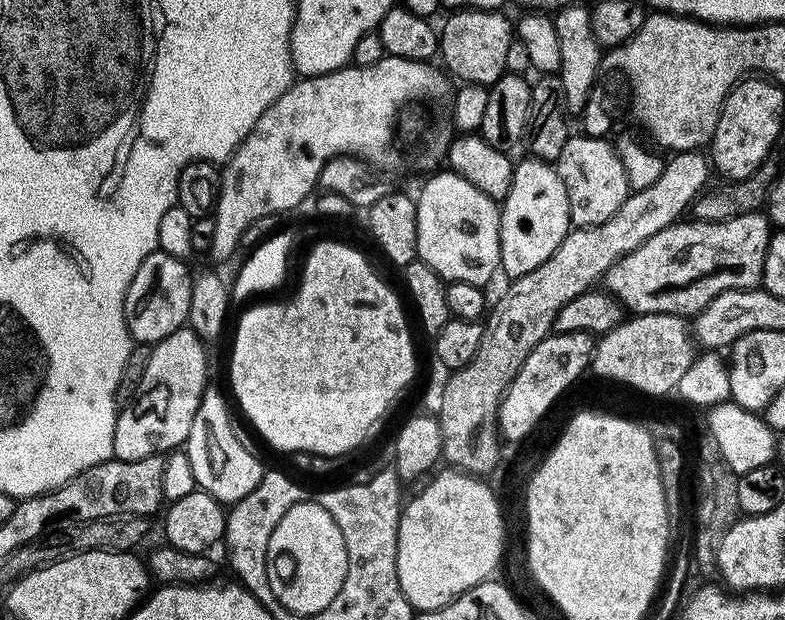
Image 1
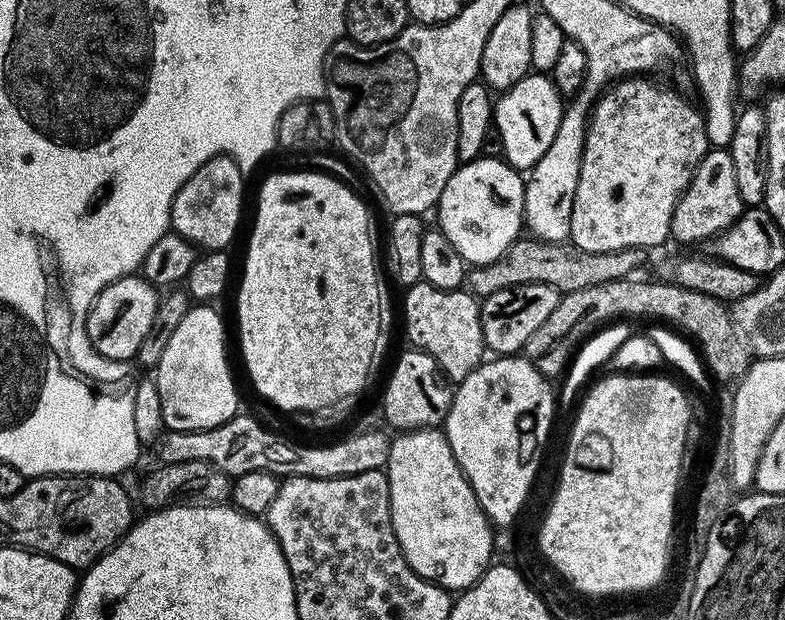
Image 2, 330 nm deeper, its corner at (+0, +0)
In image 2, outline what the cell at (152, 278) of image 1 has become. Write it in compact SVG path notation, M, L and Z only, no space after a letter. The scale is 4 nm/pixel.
M140 274L124 276L106 285L96 295L84 323L84 329L94 351L108 360L117 362L131 361L136 357L142 340L150 335L156 326L157 312L162 301L161 297L156 295L156 285L145 280Z

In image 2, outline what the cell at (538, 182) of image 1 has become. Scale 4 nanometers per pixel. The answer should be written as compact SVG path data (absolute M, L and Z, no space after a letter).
M530 74L510 91L499 93L494 104L494 129L502 136L503 159L517 170L533 168L554 142L565 107L560 92L544 74Z

